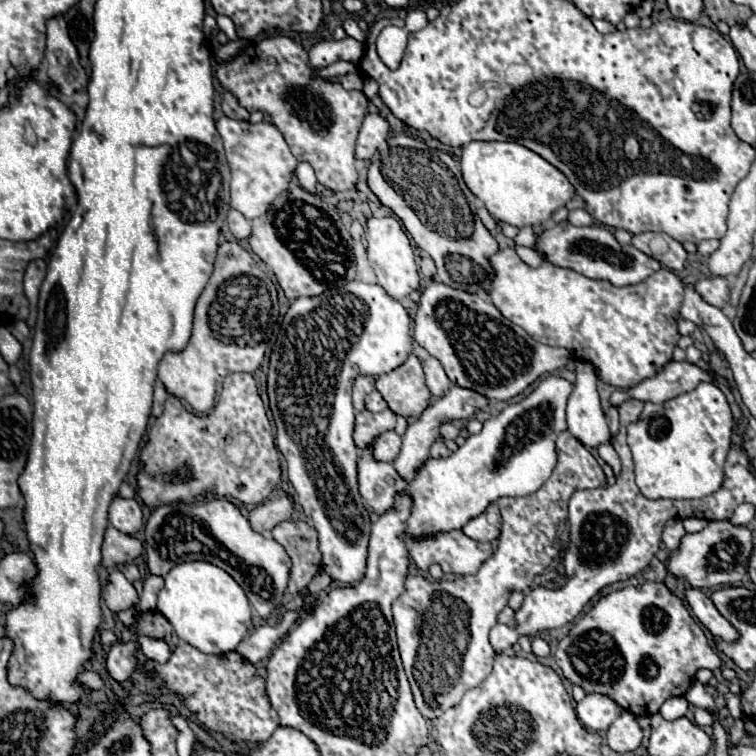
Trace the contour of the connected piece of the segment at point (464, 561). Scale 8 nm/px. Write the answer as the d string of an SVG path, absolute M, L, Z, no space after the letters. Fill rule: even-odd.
M451 530L451 532L441 532L441 534L429 534L421 538L413 538L409 544L409 554L413 562L417 564L419 570L427 572L431 564L439 564L445 574L455 574L455 576L467 576L475 574L479 570L484 560L493 554L493 546L489 542L477 542L465 536L461 530Z

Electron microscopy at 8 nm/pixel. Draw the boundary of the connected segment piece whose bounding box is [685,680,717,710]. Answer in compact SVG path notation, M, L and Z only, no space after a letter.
M693 682L693 686L687 690L687 694L685 694L685 698L693 704L693 706L697 706L697 708L703 708L703 710L717 710L715 708L715 700L705 692L705 686L701 684L701 682Z

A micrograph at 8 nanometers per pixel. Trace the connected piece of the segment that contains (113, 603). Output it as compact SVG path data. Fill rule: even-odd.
M113 570L109 574L101 596L103 596L103 600L111 612L121 612L121 610L133 608L139 602L137 590L119 570Z

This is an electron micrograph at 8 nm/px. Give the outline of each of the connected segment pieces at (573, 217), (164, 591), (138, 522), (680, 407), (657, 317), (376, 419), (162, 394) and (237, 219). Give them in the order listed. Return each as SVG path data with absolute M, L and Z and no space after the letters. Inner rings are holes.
M571 210L567 216L567 222L571 222L573 226L591 226L593 218L585 210Z
M209 562L177 564L159 592L157 610L171 622L175 634L203 654L225 654L237 648L247 634L251 606L241 586L219 566Z
M115 498L109 506L109 524L123 534L135 536L143 528L141 504L133 498L129 498L129 500Z
M701 382L695 390L671 398L663 404L645 402L645 408L637 422L627 426L627 444L633 452L635 460L635 482L639 490L651 498L705 498L721 488L723 482L723 464L727 452L731 448L731 430L733 430L733 414L723 396L723 392L713 382Z
M503 248L489 260L495 268L495 278L491 282L489 296L497 310L507 320L521 326L533 340L549 346L563 346L577 360L591 362L601 382L629 390L641 380L653 378L665 364L673 360L673 348L679 340L679 308L683 302L683 282L673 270L661 268L639 284L619 288L611 282L585 278L575 270L553 266L549 260L543 260L539 268L531 268L517 256L515 248Z
M383 410L383 412L355 412L355 432L353 432L353 442L359 448L371 448L371 444L379 438L379 434L383 434L385 430L393 430L395 428L395 414L391 410Z
M157 380L157 382L155 382L155 396L153 396L153 416L155 416L155 418L163 414L165 398L167 398L167 392L165 392L163 384Z
M229 210L229 216L227 216L227 226L231 230L231 234L237 238L237 240L249 240L249 234L251 234L251 224L249 220L237 212L237 210Z

